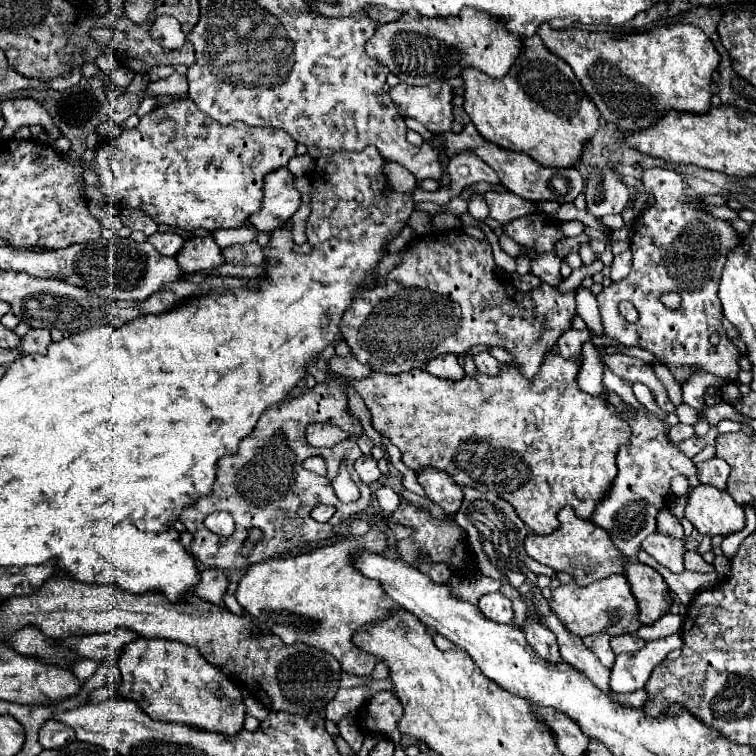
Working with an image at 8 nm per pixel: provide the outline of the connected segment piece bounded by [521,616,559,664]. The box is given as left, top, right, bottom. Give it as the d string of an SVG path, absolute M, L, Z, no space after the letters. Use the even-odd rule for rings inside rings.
M533 616L521 630L523 630L527 642L537 650L537 654L543 660L549 660L551 664L559 662L559 648L557 648L555 634L537 616Z

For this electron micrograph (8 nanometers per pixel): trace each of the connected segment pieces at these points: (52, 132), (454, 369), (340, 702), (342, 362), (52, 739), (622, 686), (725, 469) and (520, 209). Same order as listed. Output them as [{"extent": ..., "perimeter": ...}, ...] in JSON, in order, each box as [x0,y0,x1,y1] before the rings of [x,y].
[{"extent":[1,98,61,144],"perimeter":[[[13,98],[13,100],[3,100],[1,110],[5,116],[5,128],[1,132],[1,138],[11,138],[19,126],[31,126],[31,124],[41,124],[48,132],[48,143],[52,144],[60,135],[61,131],[47,114],[41,102],[33,98]]]},{"extent":[425,354,463,380],"perimeter":[[[443,354],[443,356],[437,356],[433,360],[429,360],[425,364],[425,370],[433,376],[439,376],[439,378],[451,378],[451,380],[461,380],[463,378],[463,366],[459,366],[457,362],[457,356],[455,354]]]},{"extent":[325,678,391,724],"perimeter":[[[387,678],[369,680],[363,686],[339,690],[337,698],[331,704],[327,704],[327,708],[325,708],[325,720],[331,720],[331,722],[339,724],[341,718],[345,718],[351,712],[357,712],[361,708],[361,704],[379,690],[391,690],[391,682]]]},{"extent":[327,356,373,380],"perimeter":[[[333,356],[329,362],[327,362],[329,370],[339,374],[339,376],[345,376],[347,380],[355,380],[355,378],[367,378],[373,370],[359,364],[359,360],[355,360],[353,356]]]},{"extent":[39,720,75,748],"perimeter":[[[47,720],[39,730],[39,742],[43,748],[63,748],[73,742],[75,732],[59,720]]]},{"extent":[611,634,683,694],"perimeter":[[[681,634],[649,640],[639,652],[633,654],[619,654],[615,656],[613,668],[611,668],[611,690],[619,694],[629,694],[645,686],[649,680],[651,670],[665,660],[665,656],[671,650],[677,650],[683,646]]]},{"extent":[697,458,729,490],"perimeter":[[[711,458],[705,462],[697,464],[697,474],[701,484],[711,484],[715,488],[725,490],[727,486],[727,476],[729,476],[729,466],[721,458]]]},{"extent":[483,190,537,224],"perimeter":[[[489,190],[483,194],[487,206],[489,206],[489,218],[507,224],[515,218],[523,218],[527,214],[533,214],[537,210],[537,206],[529,200],[523,200],[511,192],[497,192],[497,190]]]}]

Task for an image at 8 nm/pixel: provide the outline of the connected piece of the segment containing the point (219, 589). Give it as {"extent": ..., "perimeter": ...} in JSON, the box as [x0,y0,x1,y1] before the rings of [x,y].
{"extent":[191,568,229,606],"perimeter":[[[209,568],[209,570],[203,570],[203,572],[201,572],[199,584],[195,584],[195,588],[193,588],[191,592],[193,592],[195,596],[199,596],[199,598],[209,600],[211,604],[223,606],[221,596],[225,594],[227,584],[229,584],[229,580],[227,580],[227,576],[225,576],[223,572],[215,570],[215,568]]]}

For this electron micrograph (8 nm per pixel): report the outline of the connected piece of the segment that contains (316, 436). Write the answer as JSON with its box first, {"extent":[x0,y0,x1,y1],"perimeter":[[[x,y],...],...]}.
{"extent":[306,423,347,448],"perimeter":[[[314,423],[306,429],[306,440],[315,447],[330,448],[347,437],[346,432],[329,424]]]}

